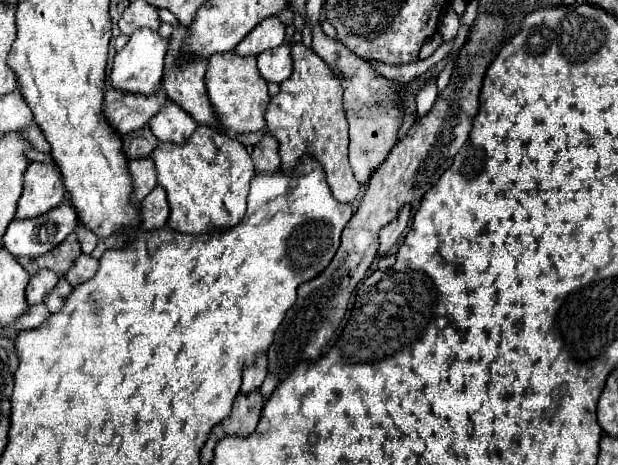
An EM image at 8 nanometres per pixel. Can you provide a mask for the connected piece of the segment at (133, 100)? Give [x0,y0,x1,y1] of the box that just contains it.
[104,87,166,135]

